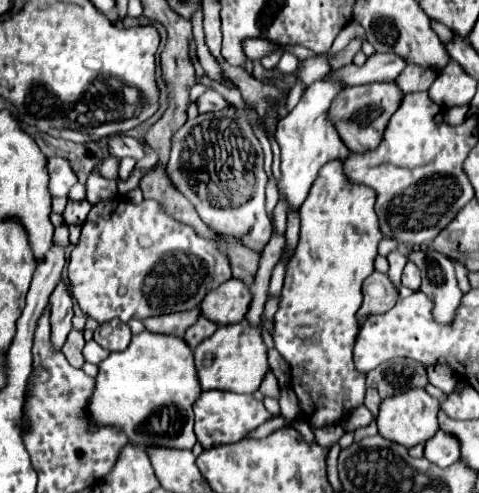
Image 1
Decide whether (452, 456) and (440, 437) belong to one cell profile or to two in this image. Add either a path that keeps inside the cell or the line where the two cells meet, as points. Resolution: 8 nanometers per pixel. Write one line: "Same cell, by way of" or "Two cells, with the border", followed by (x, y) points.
Same cell, by way of (454, 454)

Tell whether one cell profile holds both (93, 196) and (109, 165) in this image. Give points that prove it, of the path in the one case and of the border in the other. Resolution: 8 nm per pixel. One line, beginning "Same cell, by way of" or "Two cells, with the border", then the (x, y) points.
Two cells, with the border (94, 171), (96, 171), (96, 173), (98, 175), (101, 175), (104, 179), (116, 181)

